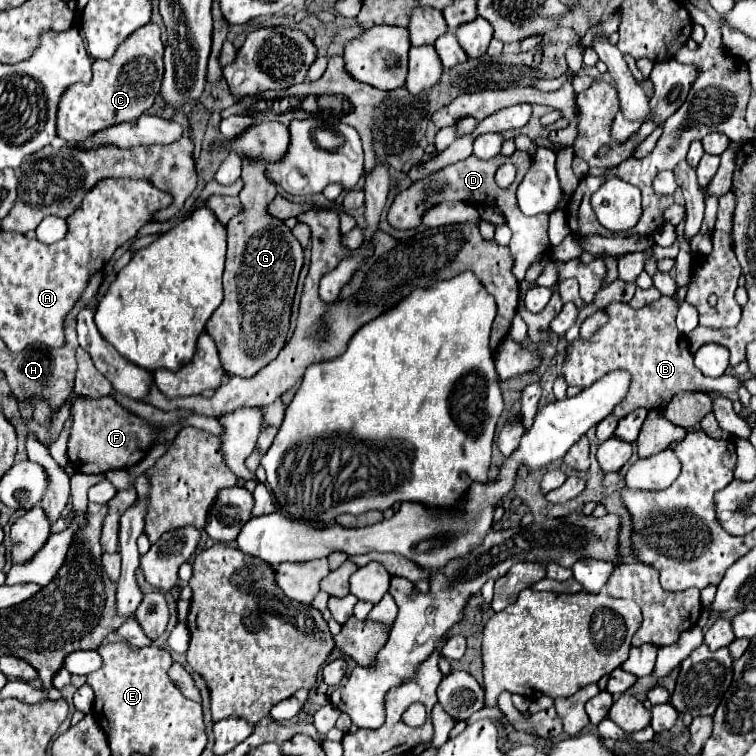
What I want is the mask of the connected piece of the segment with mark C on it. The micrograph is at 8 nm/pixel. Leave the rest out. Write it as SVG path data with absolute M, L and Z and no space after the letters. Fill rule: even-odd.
M148 22L148 24L140 26L140 30L134 30L116 48L114 58L94 60L92 84L72 84L72 86L68 86L68 90L64 90L64 94L60 98L60 108L56 114L56 134L64 142L80 142L80 140L96 134L96 130L104 130L104 128L120 124L120 122L136 122L136 118L140 118L140 114L144 114L154 104L154 100L160 92L160 84L162 84L162 76L164 76L162 54L164 54L164 44L160 40L160 28L154 22Z

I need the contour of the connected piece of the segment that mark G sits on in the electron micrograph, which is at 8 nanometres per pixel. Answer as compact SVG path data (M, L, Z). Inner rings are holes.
M242 158L244 188L240 200L244 210L226 224L228 254L224 270L224 302L216 308L204 330L214 338L226 376L250 378L272 362L286 344L292 300L302 268L302 246L282 220L268 216L266 206L278 194L264 178L264 160Z

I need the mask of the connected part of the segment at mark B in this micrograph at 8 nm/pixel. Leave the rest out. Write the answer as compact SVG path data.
M662 296L654 304L644 306L644 310L634 310L624 302L612 302L606 308L606 312L610 316L608 324L604 324L590 340L584 340L580 335L576 340L572 340L562 364L562 374L568 386L588 388L596 378L604 376L610 370L620 368L630 372L632 384L628 396L612 412L616 420L624 418L636 408L646 408L646 410L664 408L674 394L686 390L718 392L718 394L728 394L738 390L740 380L736 376L722 374L720 378L706 378L694 366L692 354L688 350L688 344L684 344L684 340L680 352L678 330L674 322L678 312L678 302L674 298Z

